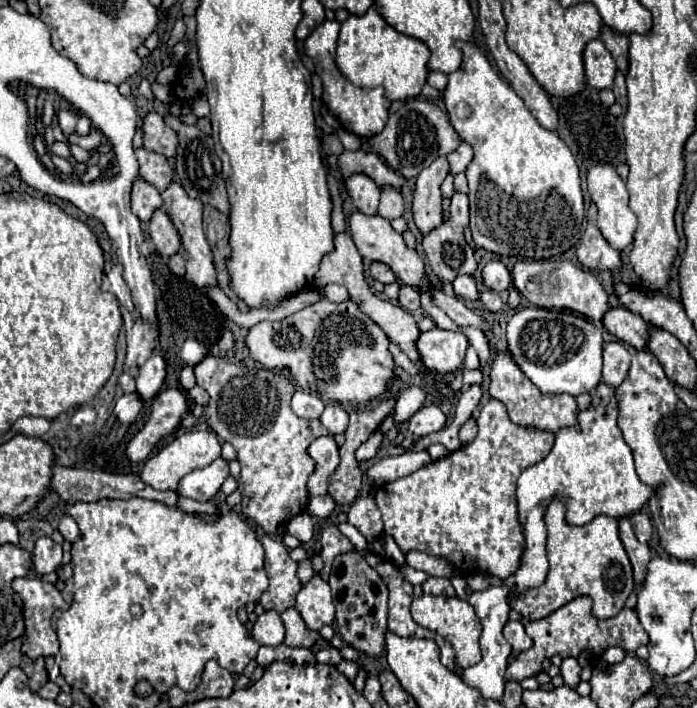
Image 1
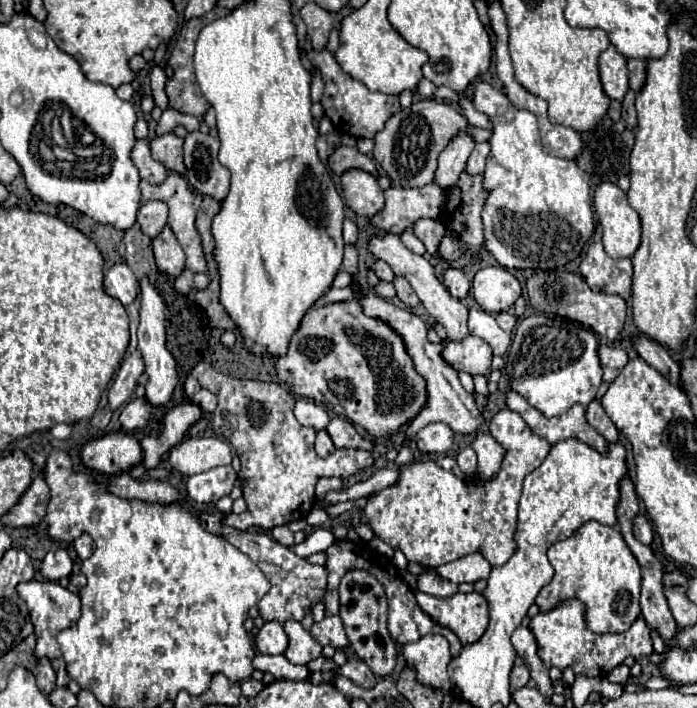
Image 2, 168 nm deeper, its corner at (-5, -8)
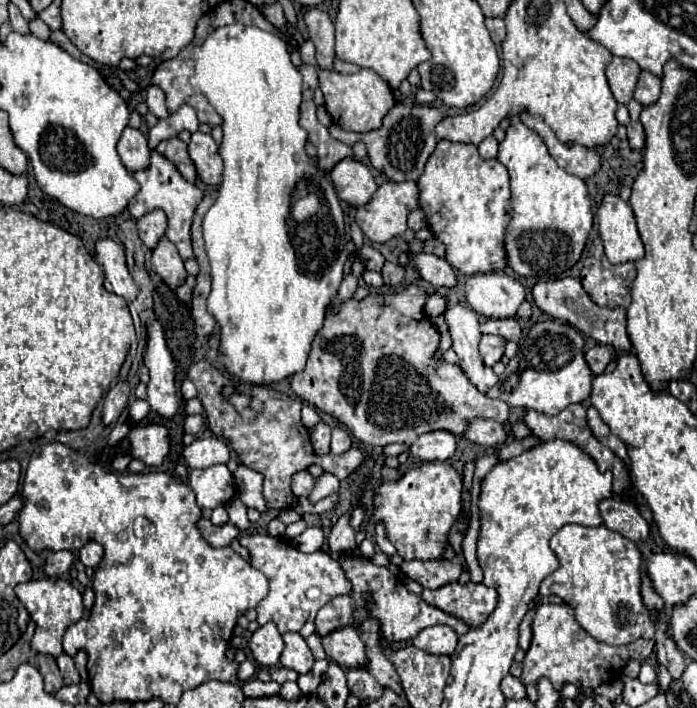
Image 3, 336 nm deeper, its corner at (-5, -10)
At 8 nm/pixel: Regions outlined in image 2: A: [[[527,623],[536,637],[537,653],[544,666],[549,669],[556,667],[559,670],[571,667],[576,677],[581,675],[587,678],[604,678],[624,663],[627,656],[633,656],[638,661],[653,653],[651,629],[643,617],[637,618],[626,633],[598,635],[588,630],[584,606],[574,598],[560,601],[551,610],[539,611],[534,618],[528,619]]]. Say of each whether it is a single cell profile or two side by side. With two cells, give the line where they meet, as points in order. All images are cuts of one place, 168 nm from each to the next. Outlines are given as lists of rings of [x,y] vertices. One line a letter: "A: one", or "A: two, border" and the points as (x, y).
A: one

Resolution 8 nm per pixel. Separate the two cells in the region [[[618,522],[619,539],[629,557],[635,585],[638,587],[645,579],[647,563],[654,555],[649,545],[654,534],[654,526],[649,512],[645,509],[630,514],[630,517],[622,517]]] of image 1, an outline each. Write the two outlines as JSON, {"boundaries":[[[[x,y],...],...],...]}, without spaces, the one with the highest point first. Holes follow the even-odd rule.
{"boundaries":[[[[644,509],[630,514],[628,519],[632,524],[637,540],[639,540],[639,542],[649,544],[649,541],[651,541],[651,537],[654,534],[654,526],[651,523],[649,512]]],[[[622,517],[618,519],[618,522],[619,539],[625,547],[627,557],[629,557],[635,585],[638,587],[645,579],[647,563],[652,560],[653,550],[648,543],[637,540],[628,517]]]]}

